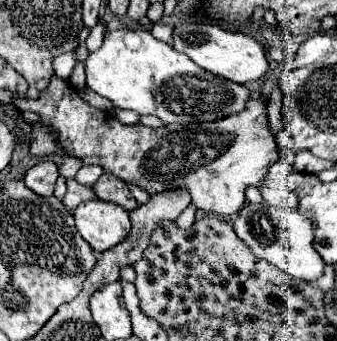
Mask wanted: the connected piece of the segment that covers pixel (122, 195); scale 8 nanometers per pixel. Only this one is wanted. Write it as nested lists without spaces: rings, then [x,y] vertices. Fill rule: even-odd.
[[[103,173],[97,183],[93,185],[95,193],[99,199],[103,201],[109,201],[109,203],[115,203],[119,207],[123,207],[125,211],[131,211],[137,207],[135,199],[129,195],[129,189],[127,189],[127,183],[117,179],[115,175],[109,175],[109,173]]]

